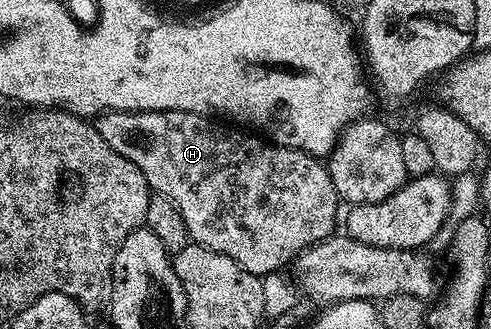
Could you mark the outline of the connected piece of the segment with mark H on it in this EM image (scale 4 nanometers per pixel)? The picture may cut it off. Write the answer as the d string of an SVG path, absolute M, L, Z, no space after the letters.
M177 110L168 112L104 112L94 121L94 126L101 134L101 138L105 138L105 142L109 142L109 146L113 146L113 150L117 150L117 154L121 154L121 158L133 162L133 166L137 166L137 170L141 170L141 174L145 174L147 185L151 187L152 193L169 198L179 207L181 218L185 218L185 226L194 243L233 258L233 262L237 262L255 276L262 278L286 269L286 264L288 267L306 248L311 248L314 244L319 244L336 235L335 223L338 220L340 223L341 220L341 212L339 216L341 201L333 186L333 178L328 174L326 163L322 159L310 156L308 152L302 152L300 148L286 148L280 144L270 143L250 131L228 126L201 112L178 112Z

